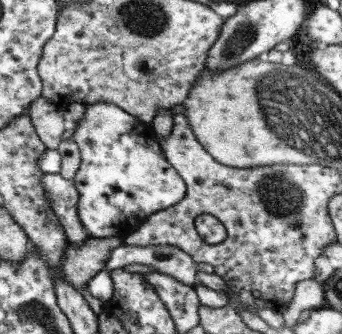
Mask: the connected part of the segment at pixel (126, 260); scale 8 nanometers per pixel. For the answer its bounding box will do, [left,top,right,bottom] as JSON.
[105,244,194,286]

